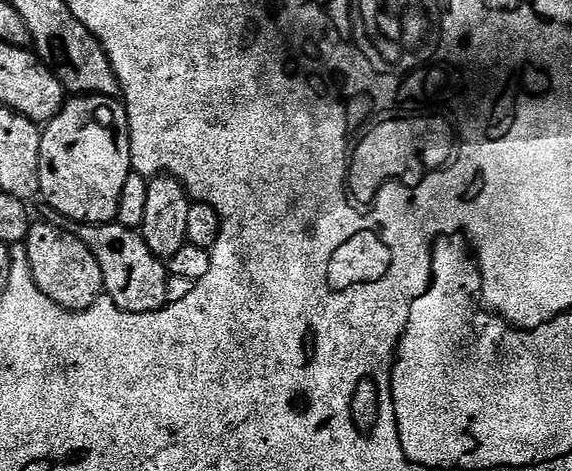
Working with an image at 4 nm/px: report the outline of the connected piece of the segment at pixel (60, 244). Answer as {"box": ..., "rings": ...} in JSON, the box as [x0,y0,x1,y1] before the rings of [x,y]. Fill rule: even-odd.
{"box":[24,222,103,312],"rings":[[[34,222],[31,223],[30,233],[26,235],[24,243],[30,273],[36,286],[67,312],[82,312],[92,307],[103,295],[100,262],[96,262],[92,250],[88,250],[80,238],[68,234],[63,228]]]}

